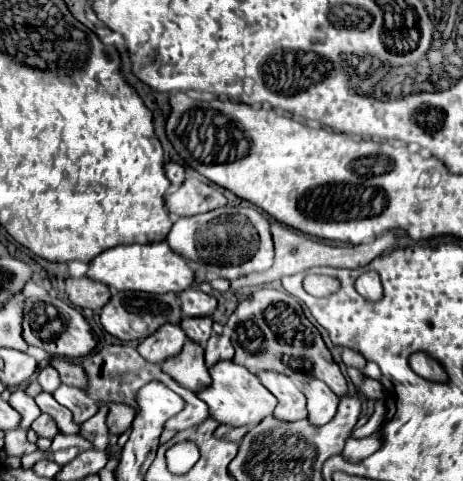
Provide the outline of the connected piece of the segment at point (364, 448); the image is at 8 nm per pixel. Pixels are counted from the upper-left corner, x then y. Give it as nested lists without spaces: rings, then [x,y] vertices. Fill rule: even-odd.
[[[381,431],[373,433],[371,437],[365,437],[365,439],[353,439],[353,437],[347,437],[345,441],[345,449],[343,449],[343,455],[351,461],[361,461],[365,459],[369,453],[373,453],[375,449],[381,447]]]

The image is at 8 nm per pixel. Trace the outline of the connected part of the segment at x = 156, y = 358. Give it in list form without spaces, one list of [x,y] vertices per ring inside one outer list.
[[[167,325],[159,327],[153,335],[143,339],[143,343],[137,347],[139,355],[143,355],[149,363],[163,363],[165,359],[177,355],[185,343],[187,335],[183,335],[183,329],[179,325]]]

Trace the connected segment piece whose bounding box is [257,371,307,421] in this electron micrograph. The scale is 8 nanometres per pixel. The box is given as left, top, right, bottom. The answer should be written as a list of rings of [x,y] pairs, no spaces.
[[[261,371],[257,373],[257,377],[277,397],[279,403],[275,407],[275,417],[279,421],[299,421],[307,417],[305,395],[287,375],[275,371]]]

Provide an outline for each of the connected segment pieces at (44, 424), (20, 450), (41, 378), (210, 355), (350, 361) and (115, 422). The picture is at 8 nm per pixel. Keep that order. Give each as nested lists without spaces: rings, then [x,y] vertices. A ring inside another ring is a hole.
[[[41,413],[41,415],[35,419],[35,423],[31,425],[31,429],[33,429],[39,437],[51,437],[51,439],[59,433],[57,423],[55,423],[47,413]]]
[[[23,429],[5,431],[5,447],[3,449],[5,449],[7,455],[15,455],[15,457],[23,457],[27,453],[43,451],[35,443],[29,443],[27,441],[27,431],[23,431]]]
[[[51,365],[43,367],[43,369],[37,373],[37,381],[39,381],[39,385],[43,387],[43,391],[47,391],[47,393],[53,393],[53,391],[61,385],[59,373],[57,373]]]
[[[211,335],[205,345],[205,363],[207,367],[213,367],[223,359],[233,359],[233,345],[227,335]]]
[[[343,349],[341,357],[343,357],[343,363],[345,363],[345,365],[357,367],[357,369],[363,369],[365,363],[367,363],[365,357],[363,357],[359,351],[353,351],[353,349]]]
[[[113,403],[113,405],[109,407],[109,413],[107,413],[109,433],[111,433],[111,435],[121,435],[121,433],[125,433],[125,431],[131,427],[133,419],[135,419],[135,411],[131,411],[131,407]]]

